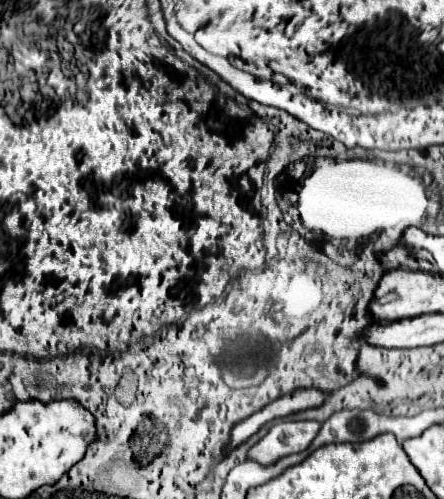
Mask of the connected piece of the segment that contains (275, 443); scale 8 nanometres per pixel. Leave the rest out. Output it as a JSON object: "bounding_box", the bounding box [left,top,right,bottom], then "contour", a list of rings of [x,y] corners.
{"bounding_box":[248,421,320,467],"contour":[[[284,421],[274,425],[250,451],[248,459],[264,467],[274,465],[278,459],[308,449],[318,435],[320,423],[316,421]]]}

